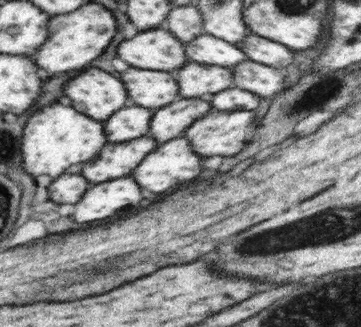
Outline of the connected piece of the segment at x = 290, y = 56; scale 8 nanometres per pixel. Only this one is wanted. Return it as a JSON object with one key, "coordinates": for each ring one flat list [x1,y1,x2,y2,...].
{"coordinates":[[256,34,247,35,245,41,235,45,246,52,249,60,273,68,284,69,295,59,294,50,290,47]]}

